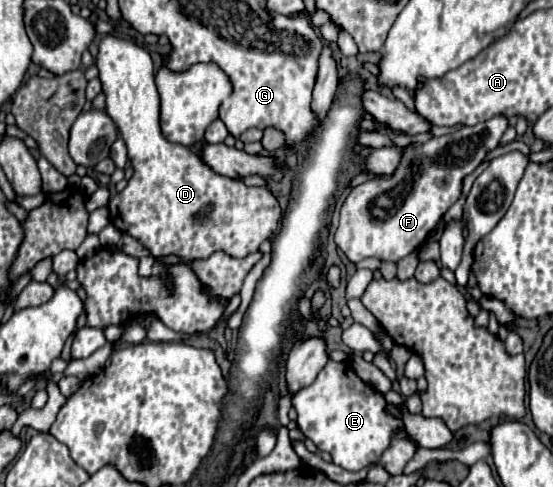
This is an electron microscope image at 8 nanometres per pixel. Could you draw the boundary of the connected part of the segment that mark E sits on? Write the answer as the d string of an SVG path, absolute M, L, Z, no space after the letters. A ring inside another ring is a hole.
M347 361L327 365L315 377L315 383L299 389L293 395L297 411L297 425L319 451L329 451L333 463L347 471L361 471L369 463L377 463L381 453L389 447L389 439L401 421L385 413L385 399L379 391L363 383Z

